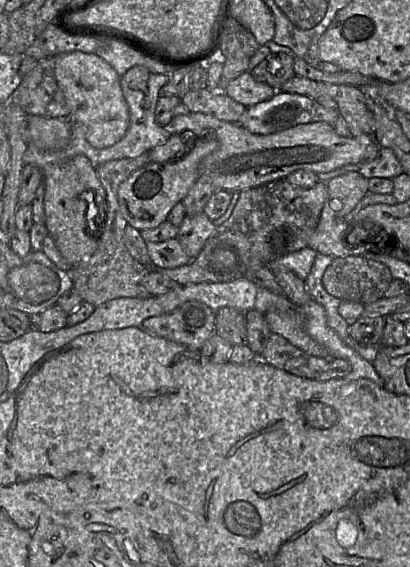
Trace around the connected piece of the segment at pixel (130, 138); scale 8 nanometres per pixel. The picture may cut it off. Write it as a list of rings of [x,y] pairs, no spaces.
[[[150,73],[146,89],[132,90],[124,81],[121,81],[121,88],[123,96],[127,102],[129,109],[129,127],[123,138],[116,144],[97,149],[92,147],[86,140],[86,127],[80,123],[72,123],[72,134],[70,142],[66,148],[47,151],[36,147],[33,143],[28,144],[28,148],[23,156],[24,165],[35,165],[43,169],[48,164],[64,163],[77,155],[86,156],[91,162],[92,166],[97,166],[112,160],[119,160],[123,158],[136,158],[143,153],[148,153],[151,149],[163,145],[171,136],[162,126],[158,125],[155,120],[155,108],[159,99],[160,89],[169,81],[169,76],[166,74],[152,74]]]

